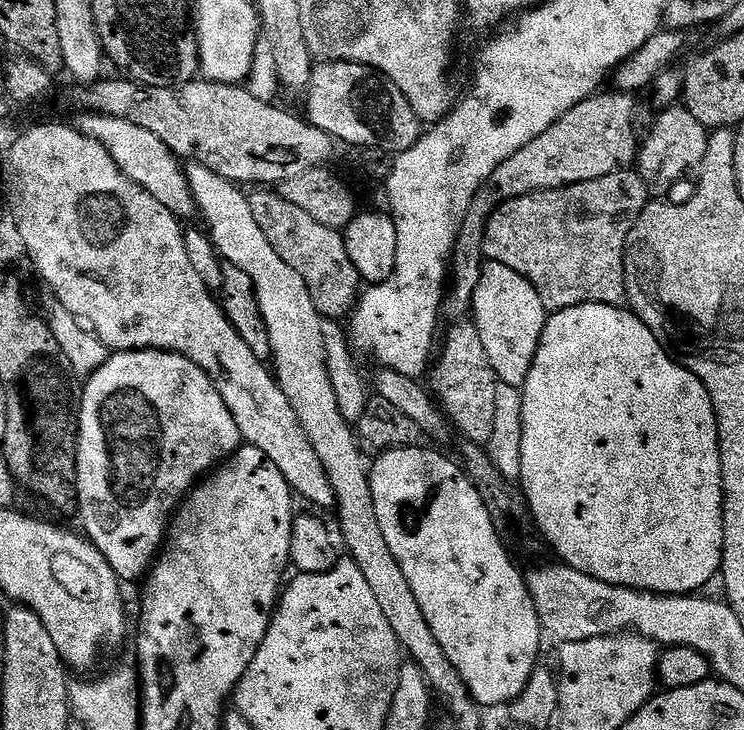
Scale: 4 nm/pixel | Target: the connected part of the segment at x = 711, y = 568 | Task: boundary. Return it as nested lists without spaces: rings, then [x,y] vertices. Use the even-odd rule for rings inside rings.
[[[583,304],[551,313],[544,324],[534,366],[522,389],[522,470],[518,481],[532,511],[539,535],[567,567],[619,588],[655,592],[658,596],[686,596],[717,579],[722,562],[722,462],[718,422],[706,386],[682,367],[636,313],[614,304]]]

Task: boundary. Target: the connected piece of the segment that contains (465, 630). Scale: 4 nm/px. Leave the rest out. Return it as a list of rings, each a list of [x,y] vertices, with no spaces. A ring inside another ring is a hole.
[[[422,447],[393,448],[377,455],[371,461],[370,486],[374,498],[374,510],[378,513],[378,526],[382,526],[382,535],[385,536],[394,558],[398,558],[398,566],[402,566],[402,574],[406,574],[406,582],[410,582],[410,591],[414,593],[414,599],[417,600],[422,615],[430,625],[430,630],[434,630],[434,638],[438,638],[438,646],[442,646],[442,654],[446,654],[450,666],[454,666],[454,670],[458,670],[458,674],[462,674],[462,682],[466,682],[472,699],[480,708],[494,707],[499,709],[501,706],[512,704],[523,694],[527,683],[530,682],[532,672],[538,668],[536,659],[540,656],[540,636],[542,637],[538,610],[534,610],[534,602],[530,598],[525,573],[523,571],[520,573],[516,569],[515,562],[508,557],[509,549],[494,530],[494,522],[490,522],[490,510],[486,510],[478,490],[474,490],[474,486],[463,467],[457,461],[455,464],[450,457],[435,452],[435,450],[440,451],[435,447],[432,447],[433,449]]]

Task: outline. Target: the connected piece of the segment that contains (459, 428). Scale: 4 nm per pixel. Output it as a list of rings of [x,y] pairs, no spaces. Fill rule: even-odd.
[[[475,323],[453,324],[456,325],[448,332],[448,341],[444,344],[444,353],[440,356],[440,366],[436,370],[435,395],[453,429],[459,435],[461,432],[467,443],[486,446],[490,442],[490,434],[494,434],[494,405],[498,381],[490,366],[490,358],[486,358],[486,349],[482,346],[482,338]]]

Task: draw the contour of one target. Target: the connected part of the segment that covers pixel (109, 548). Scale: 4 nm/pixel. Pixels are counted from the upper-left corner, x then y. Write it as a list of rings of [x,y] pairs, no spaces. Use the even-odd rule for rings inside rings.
[[[153,348],[137,352],[112,352],[108,361],[87,379],[82,388],[80,442],[76,447],[76,498],[80,520],[84,523],[83,535],[91,540],[92,545],[106,558],[106,562],[110,562],[114,574],[121,582],[140,579],[143,581],[149,575],[150,569],[161,551],[170,521],[184,497],[213,469],[225,463],[241,447],[238,422],[234,422],[234,414],[230,414],[222,394],[218,394],[214,382],[206,374],[206,370],[202,370],[202,366],[198,366],[193,360],[177,352],[159,352]]]

